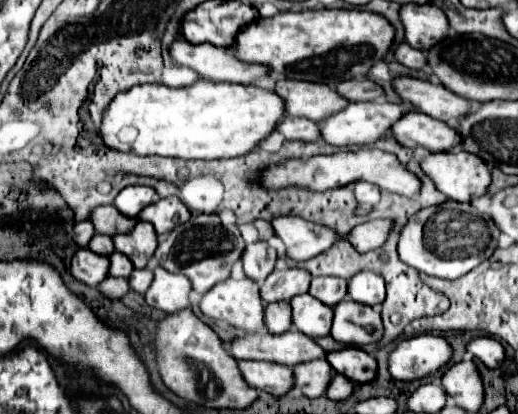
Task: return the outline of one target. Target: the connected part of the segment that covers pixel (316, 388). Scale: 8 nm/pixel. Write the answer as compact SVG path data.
M325 358L319 360L311 360L311 362L303 362L293 366L293 388L301 390L303 396L307 398L317 398L325 394L325 384L329 384L329 376L331 376L331 368L329 362Z

